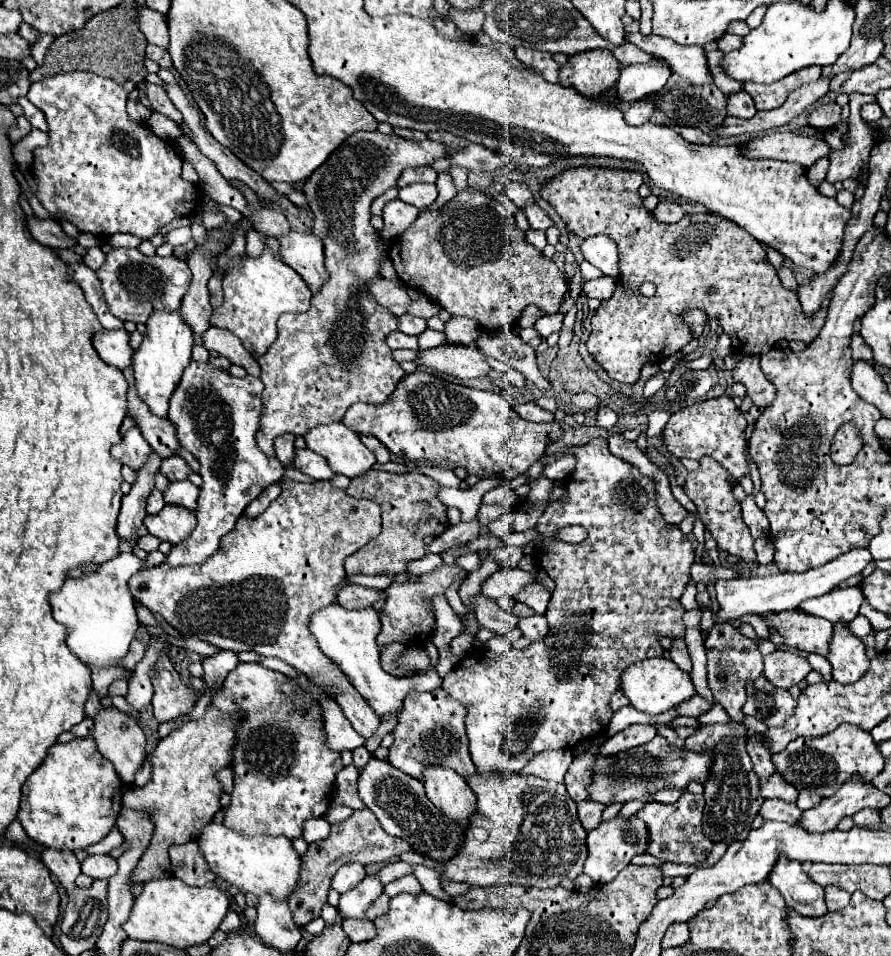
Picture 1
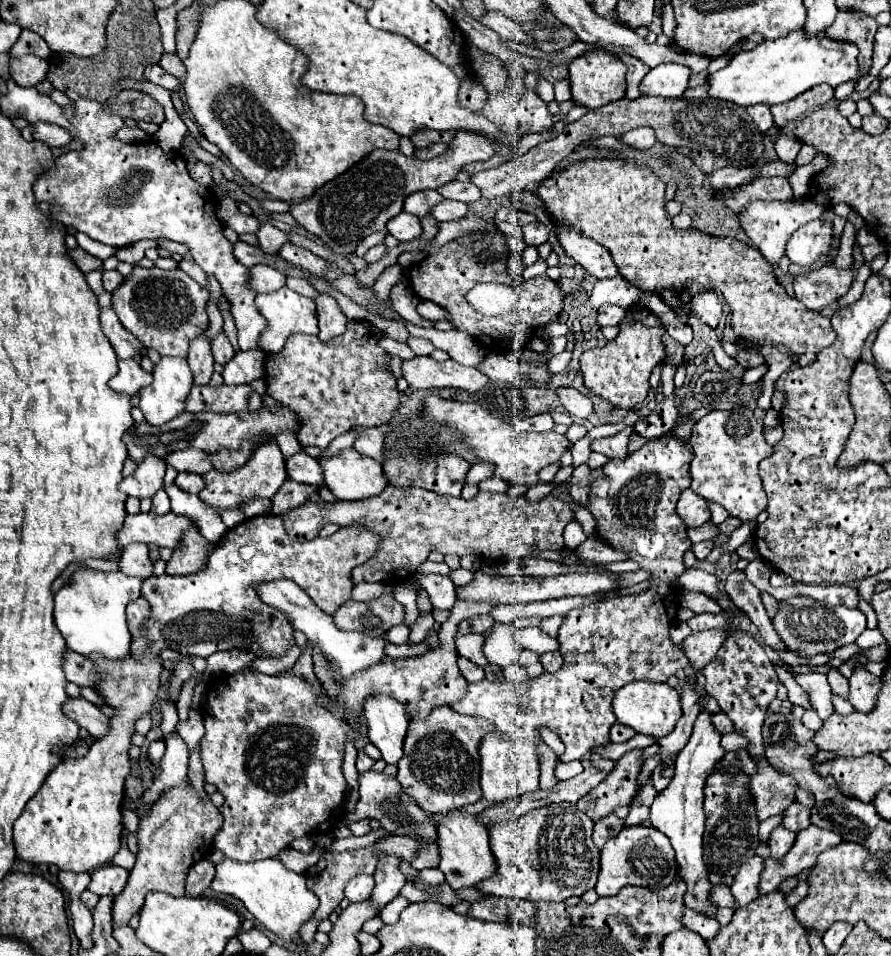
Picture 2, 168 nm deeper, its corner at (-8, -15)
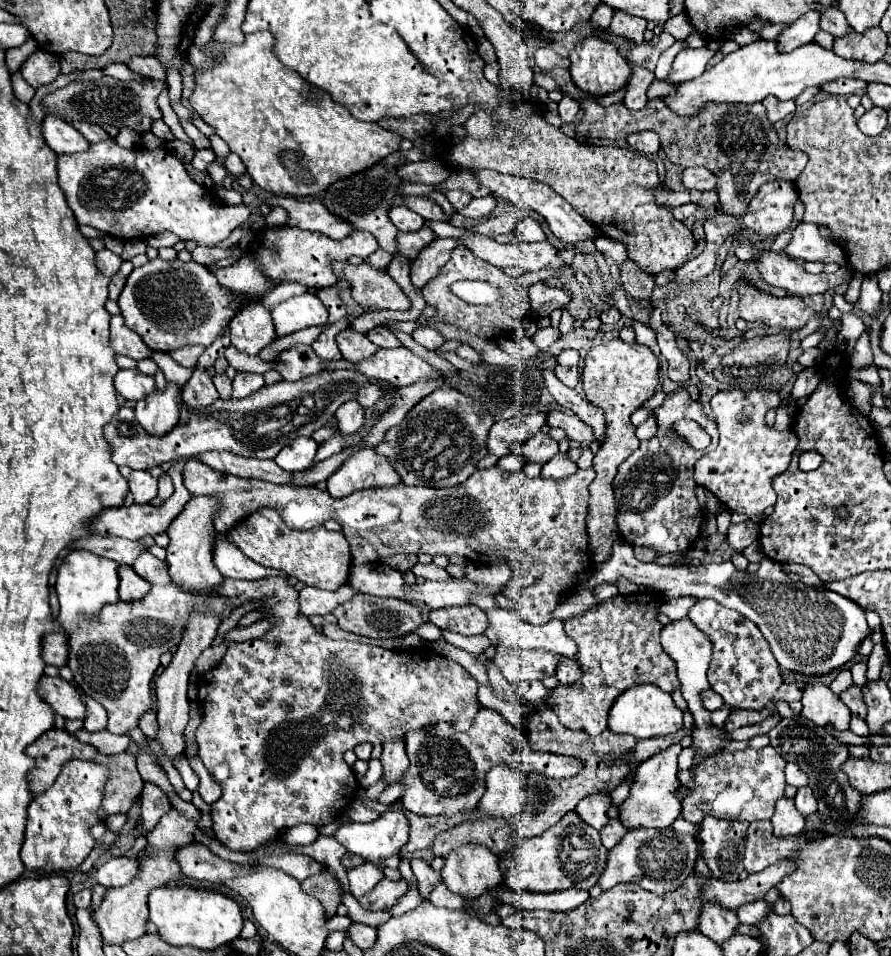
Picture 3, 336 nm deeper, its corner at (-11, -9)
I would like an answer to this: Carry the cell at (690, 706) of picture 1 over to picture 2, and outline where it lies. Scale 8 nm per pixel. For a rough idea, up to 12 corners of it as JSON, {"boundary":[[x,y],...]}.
{"boundary":[[723,711],[713,715],[713,727],[719,733],[731,733],[733,723]]}

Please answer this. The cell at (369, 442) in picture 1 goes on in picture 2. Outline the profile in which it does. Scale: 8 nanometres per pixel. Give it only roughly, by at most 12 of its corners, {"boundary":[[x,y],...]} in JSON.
{"boundary":[[359,427],[361,439],[353,449],[365,457],[385,463],[385,429]]}

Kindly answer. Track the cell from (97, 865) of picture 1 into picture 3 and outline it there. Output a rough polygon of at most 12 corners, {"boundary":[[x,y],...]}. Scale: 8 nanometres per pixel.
{"boundary":[[110,857],[94,873],[104,887],[122,887],[140,871],[140,861]]}

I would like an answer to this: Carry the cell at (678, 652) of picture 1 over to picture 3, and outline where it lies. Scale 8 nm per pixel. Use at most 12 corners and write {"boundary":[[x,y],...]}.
{"boundary":[[682,747],[646,759],[618,807],[632,829],[668,829],[680,815]]}

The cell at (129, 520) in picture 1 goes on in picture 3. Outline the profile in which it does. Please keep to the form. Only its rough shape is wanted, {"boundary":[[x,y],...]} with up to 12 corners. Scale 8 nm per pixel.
{"boundary":[[144,551],[132,569],[152,585],[170,583],[166,561]]}

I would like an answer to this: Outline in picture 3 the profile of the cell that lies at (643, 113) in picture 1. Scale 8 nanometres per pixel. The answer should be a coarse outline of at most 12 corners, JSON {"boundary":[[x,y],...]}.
{"boundary":[[652,131],[634,133],[628,141],[630,149],[654,155],[660,141]]}

